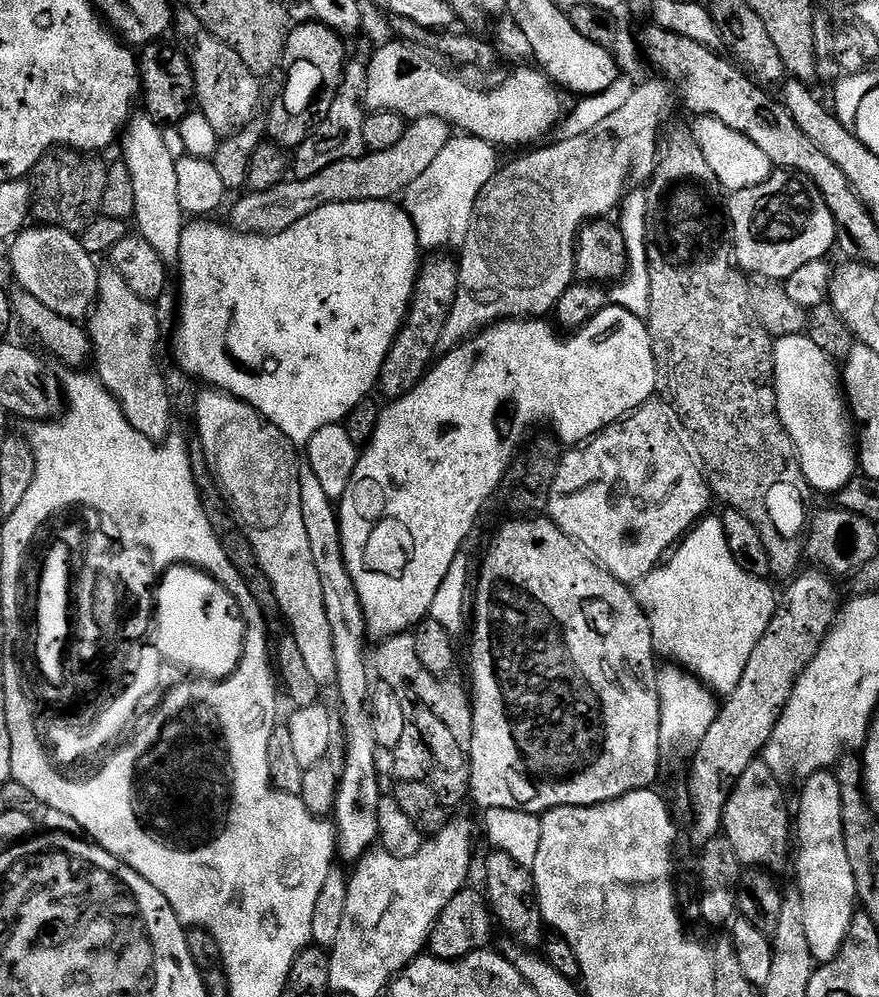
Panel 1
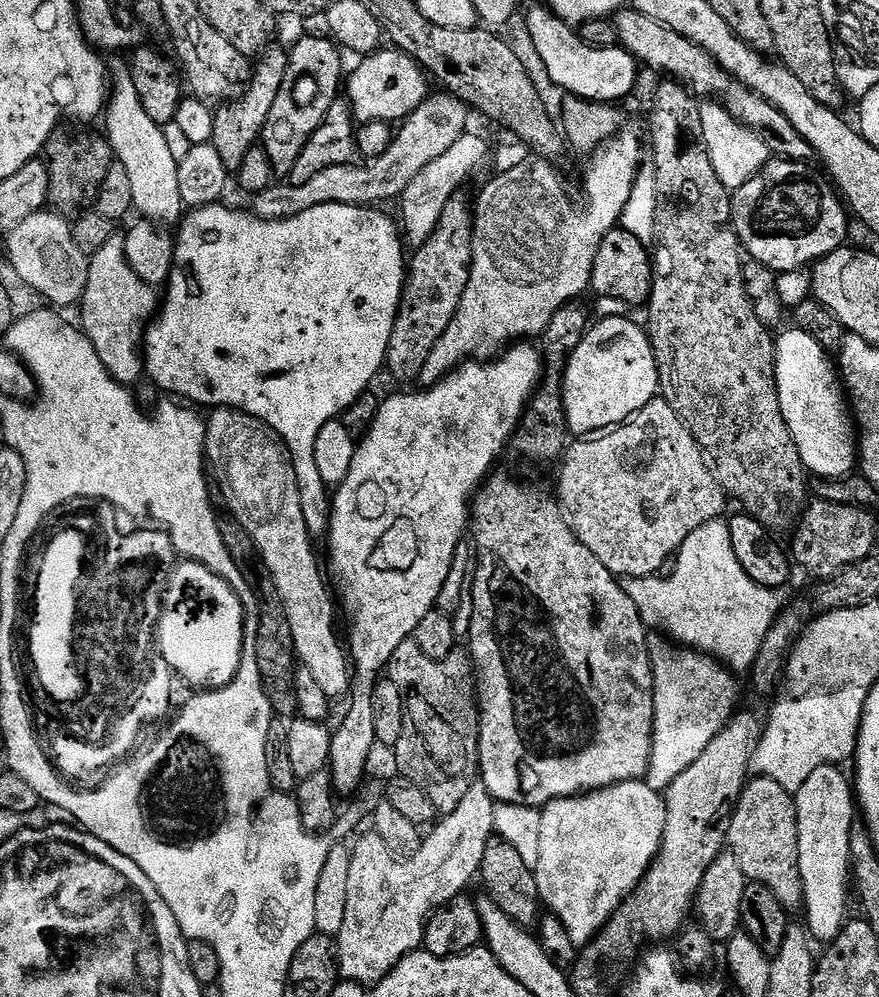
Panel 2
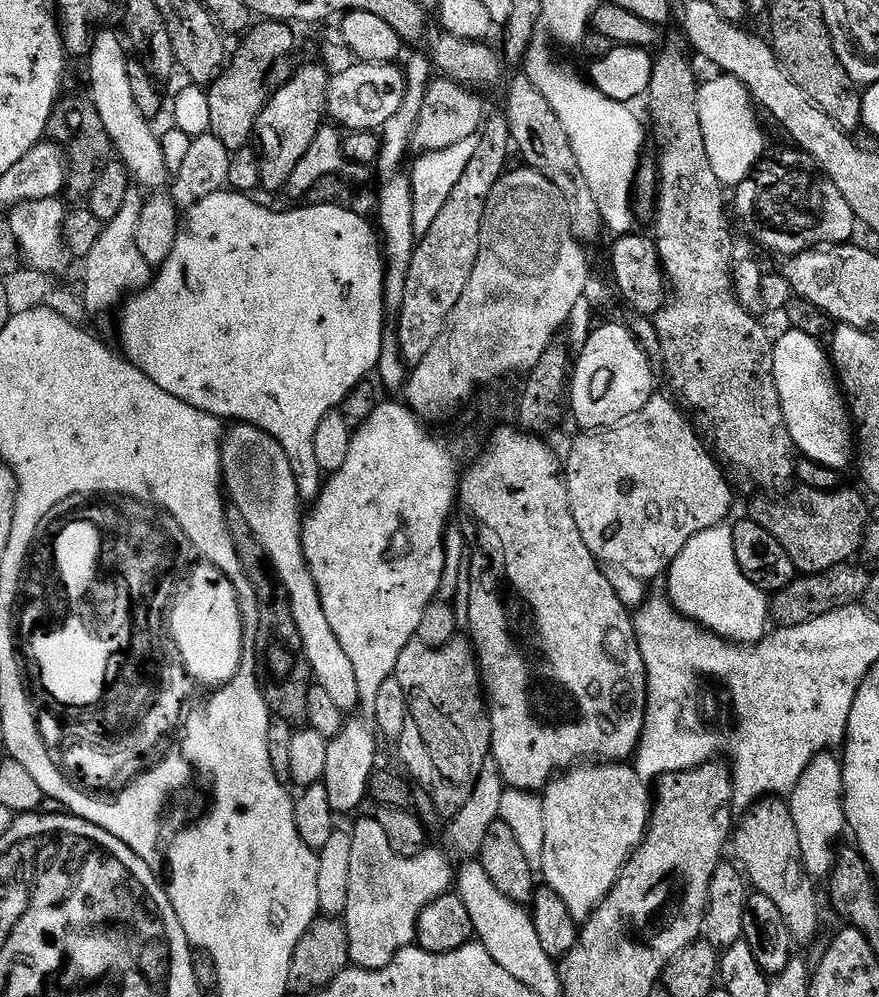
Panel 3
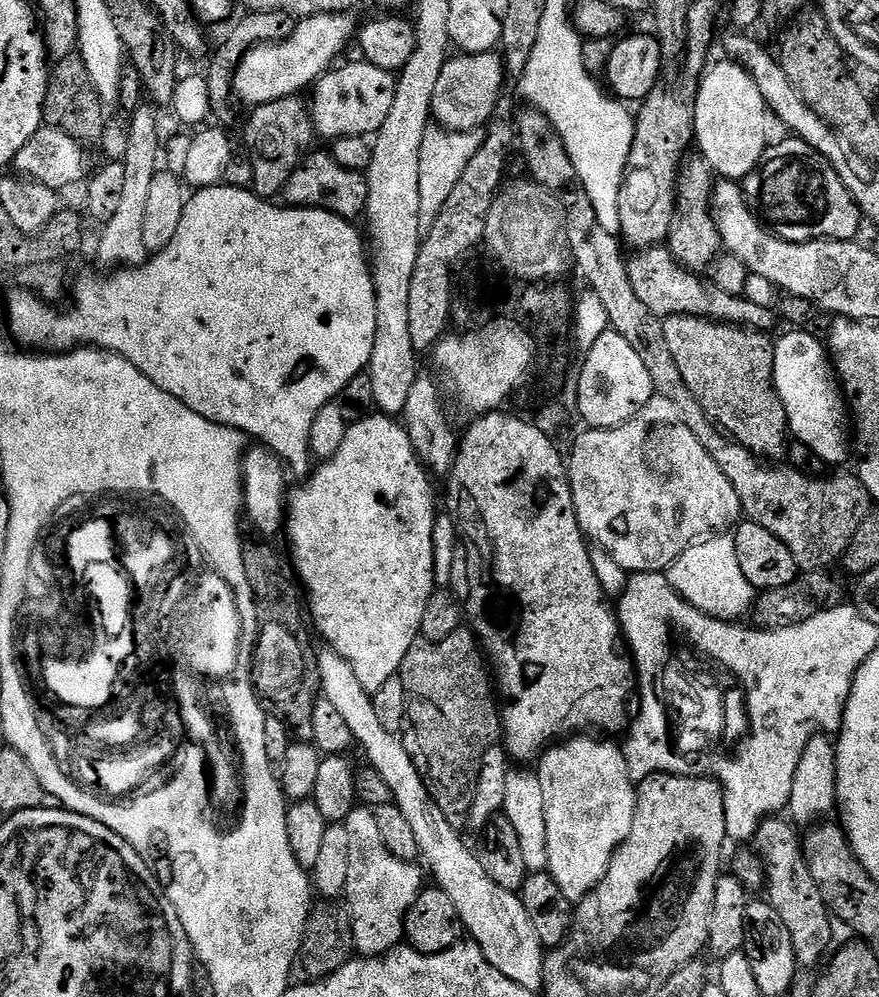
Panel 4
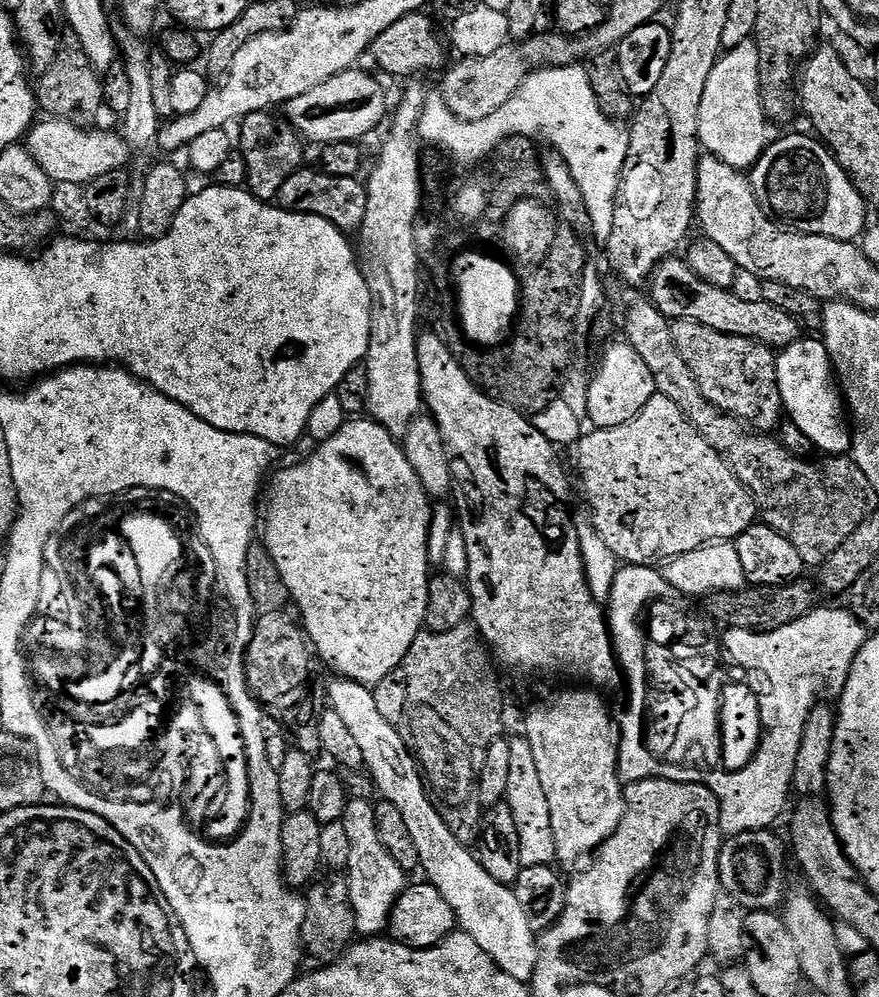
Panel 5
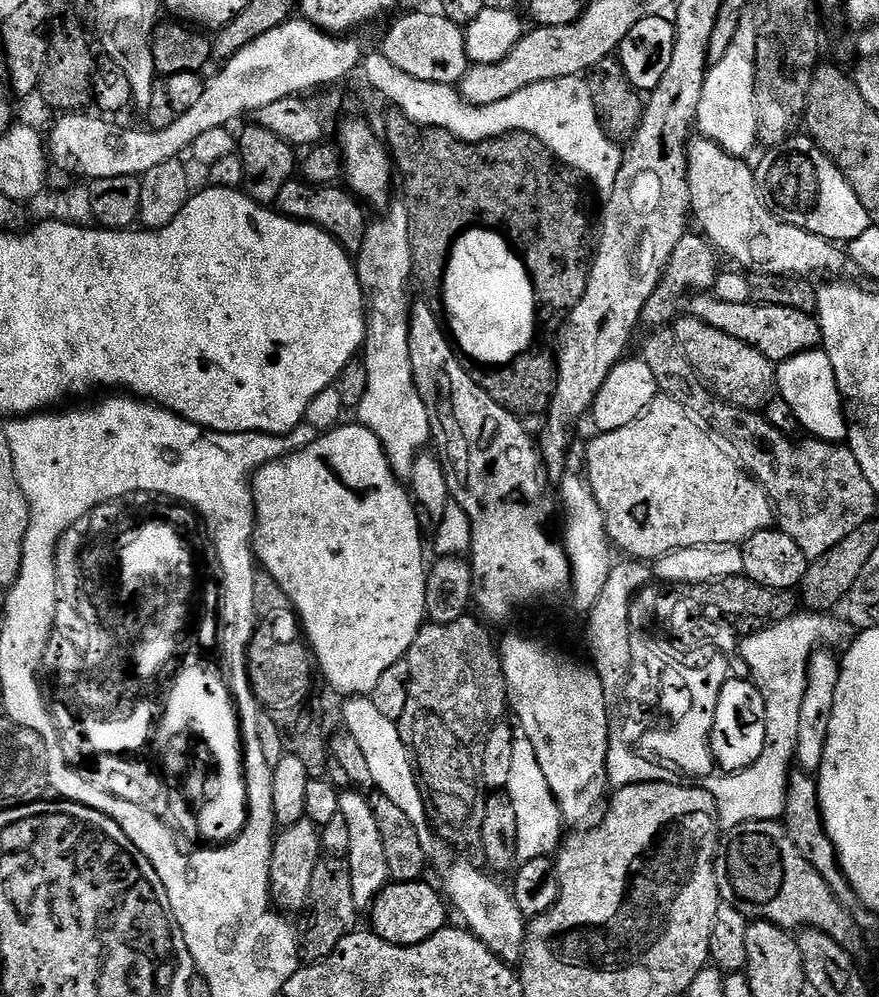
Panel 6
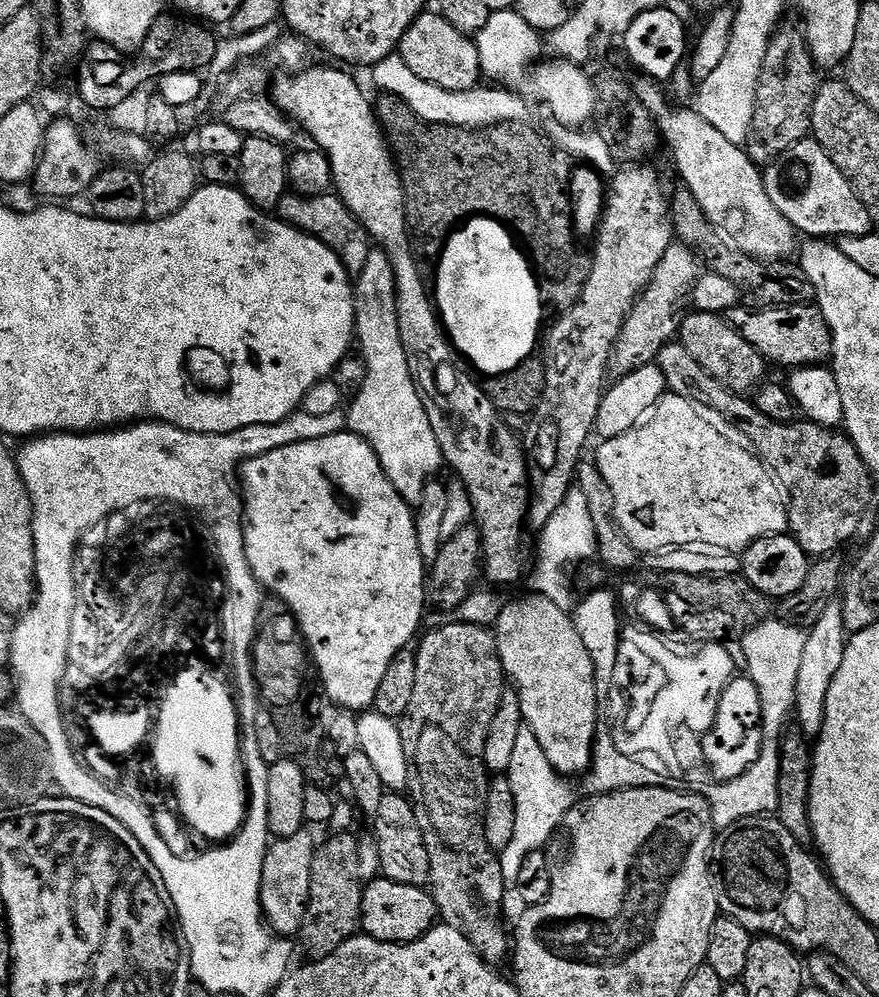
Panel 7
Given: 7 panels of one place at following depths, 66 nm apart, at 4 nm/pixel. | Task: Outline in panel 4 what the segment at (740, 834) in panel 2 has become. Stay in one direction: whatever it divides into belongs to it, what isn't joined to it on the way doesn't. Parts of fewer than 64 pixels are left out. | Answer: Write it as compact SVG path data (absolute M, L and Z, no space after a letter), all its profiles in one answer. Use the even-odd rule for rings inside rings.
M784 818L765 820L755 834L755 839L760 840L759 851L766 869L766 900L781 915L780 921L786 930L790 930L799 963L814 966L810 964L818 963L824 955L827 957L828 948L833 947L834 917L822 898L822 890L818 890L810 874L807 862L804 861L802 840L799 835L796 837L797 829L787 819L780 819Z

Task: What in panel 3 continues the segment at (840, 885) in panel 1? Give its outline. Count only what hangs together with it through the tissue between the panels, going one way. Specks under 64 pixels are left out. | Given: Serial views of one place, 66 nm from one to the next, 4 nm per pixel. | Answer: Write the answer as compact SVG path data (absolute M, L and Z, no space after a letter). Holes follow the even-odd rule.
M828 750L815 756L810 766L806 766L806 774L798 778L798 786L787 801L788 809L794 814L794 826L798 826L798 842L802 846L804 868L813 878L824 878L831 873L832 866L836 863L836 839L846 832L844 766L837 757L835 760L832 756L835 755Z

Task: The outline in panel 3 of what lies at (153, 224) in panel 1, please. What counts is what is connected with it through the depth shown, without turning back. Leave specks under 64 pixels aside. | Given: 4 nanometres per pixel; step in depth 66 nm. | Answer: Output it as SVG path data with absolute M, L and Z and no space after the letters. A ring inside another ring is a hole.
M100 30L95 33L92 51L86 57L88 80L92 83L90 99L98 110L98 118L102 118L102 126L106 126L106 134L110 134L115 155L126 165L133 181L141 189L164 190L168 184L168 160L164 157L164 148L159 138L148 125L151 124L149 117L144 116L134 103L128 73L130 56L125 41L121 37L120 40L112 32Z

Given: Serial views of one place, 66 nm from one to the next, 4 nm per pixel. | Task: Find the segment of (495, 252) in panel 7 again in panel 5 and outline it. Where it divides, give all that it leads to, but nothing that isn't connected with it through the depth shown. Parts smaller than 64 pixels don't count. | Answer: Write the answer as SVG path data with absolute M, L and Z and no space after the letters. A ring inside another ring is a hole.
M473 253L465 268L467 274L459 298L458 318L465 334L473 340L471 343L486 350L502 343L512 326L514 328L514 321L518 316L515 284L505 268L501 268L498 263L492 263L487 254Z

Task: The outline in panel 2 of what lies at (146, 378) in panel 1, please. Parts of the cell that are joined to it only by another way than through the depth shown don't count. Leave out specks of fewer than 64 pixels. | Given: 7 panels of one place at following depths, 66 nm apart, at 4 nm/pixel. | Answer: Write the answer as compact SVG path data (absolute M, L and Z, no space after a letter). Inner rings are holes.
M117 234L102 246L102 250L91 253L88 262L88 277L84 297L80 299L79 327L84 335L90 338L94 350L98 350L98 358L106 370L120 384L136 386L140 376L145 375L144 353L142 345L145 331L158 310L158 292L134 270L130 270L130 262L126 262L126 246L123 235Z

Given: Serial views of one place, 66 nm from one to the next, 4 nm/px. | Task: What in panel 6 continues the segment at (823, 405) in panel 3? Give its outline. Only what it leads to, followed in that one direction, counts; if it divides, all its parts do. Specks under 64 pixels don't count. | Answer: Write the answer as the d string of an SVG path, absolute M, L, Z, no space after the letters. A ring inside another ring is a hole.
M823 350L803 352L785 360L777 367L776 387L782 399L790 402L794 418L798 418L801 429L809 437L833 442L847 441L848 418L844 411L844 399L838 390L838 378L834 378L834 366Z

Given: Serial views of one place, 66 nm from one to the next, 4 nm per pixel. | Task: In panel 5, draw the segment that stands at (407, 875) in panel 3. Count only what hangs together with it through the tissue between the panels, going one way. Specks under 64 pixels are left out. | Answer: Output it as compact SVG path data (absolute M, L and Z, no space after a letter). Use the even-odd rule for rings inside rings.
M349 799L343 822L347 837L350 838L350 858L346 867L348 893L354 910L356 931L361 937L376 938L389 931L388 920L392 916L392 907L406 887L406 873L394 858L382 846L378 838L376 809L372 800Z

